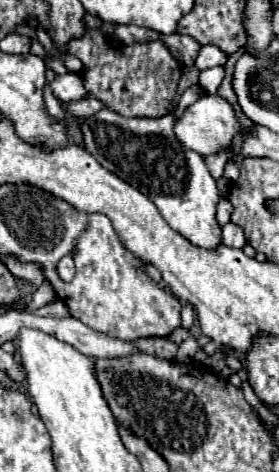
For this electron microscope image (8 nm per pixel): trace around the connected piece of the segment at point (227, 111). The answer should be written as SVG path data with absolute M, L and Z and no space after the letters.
M202 94L192 106L188 106L184 110L182 118L174 120L174 134L178 136L178 140L186 148L190 148L202 156L224 150L238 132L244 132L244 128L238 124L232 104L228 104L224 98L220 98L216 94Z

